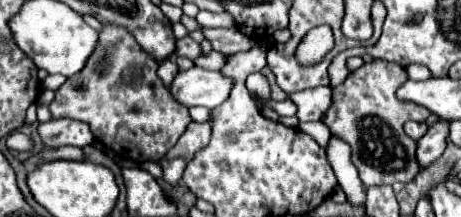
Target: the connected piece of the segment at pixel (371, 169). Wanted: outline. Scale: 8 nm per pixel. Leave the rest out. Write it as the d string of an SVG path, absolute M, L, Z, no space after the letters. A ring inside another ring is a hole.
M373 60L365 62L355 72L349 72L339 86L331 86L333 102L321 122L327 124L333 136L351 146L351 162L359 170L359 178L367 188L393 182L407 184L419 174L419 164L415 162L417 142L407 138L403 124L407 120L425 122L429 114L421 106L411 106L411 102L399 102L395 98L395 90L405 80L405 68L387 60Z

